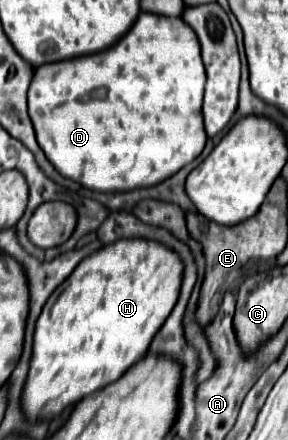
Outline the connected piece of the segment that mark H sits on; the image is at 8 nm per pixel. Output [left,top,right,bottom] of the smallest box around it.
[20,240,180,422]

